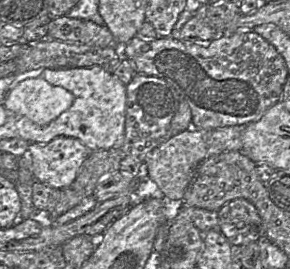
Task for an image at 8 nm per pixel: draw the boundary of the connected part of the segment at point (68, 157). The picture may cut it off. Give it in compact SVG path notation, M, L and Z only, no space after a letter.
M63 135L46 144L30 143L28 148L35 179L57 189L73 183L90 152L79 139Z

